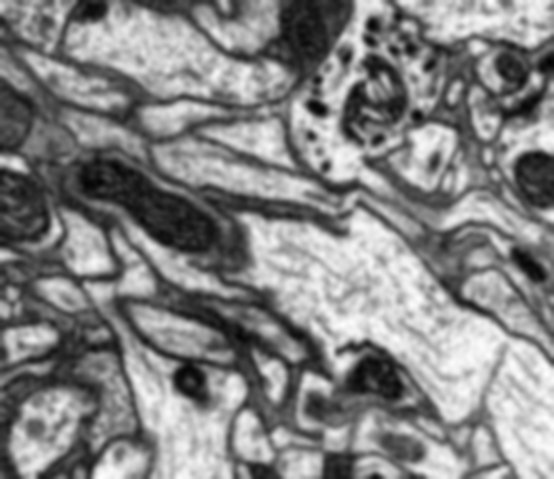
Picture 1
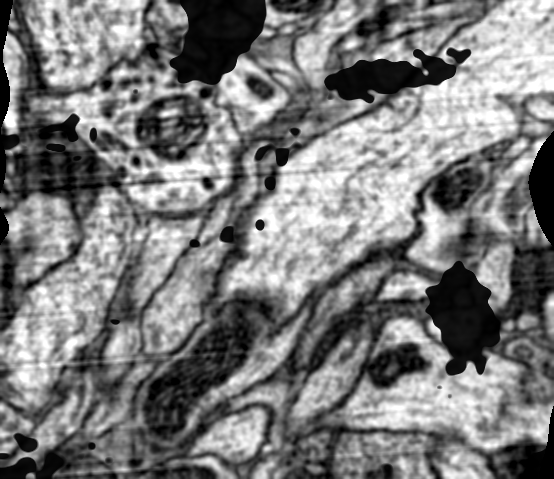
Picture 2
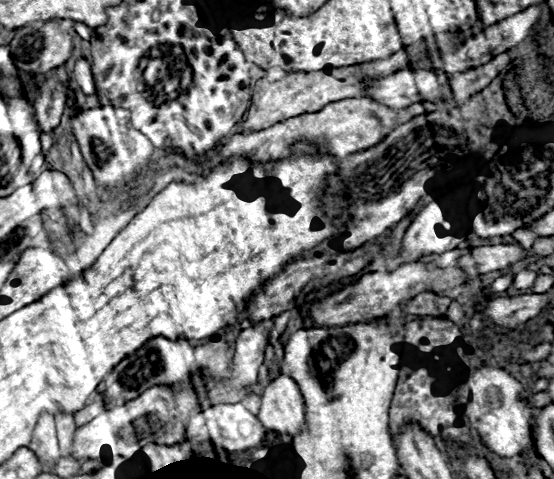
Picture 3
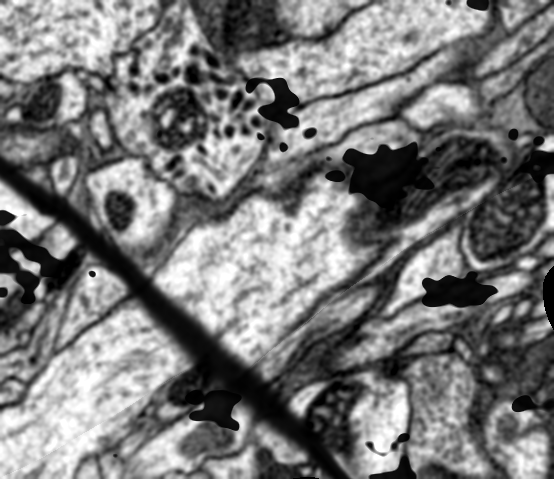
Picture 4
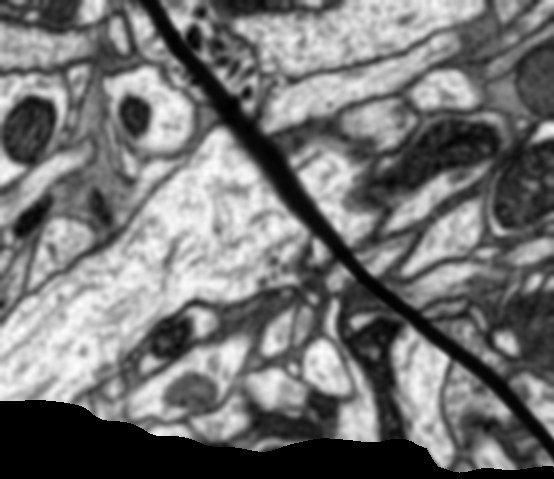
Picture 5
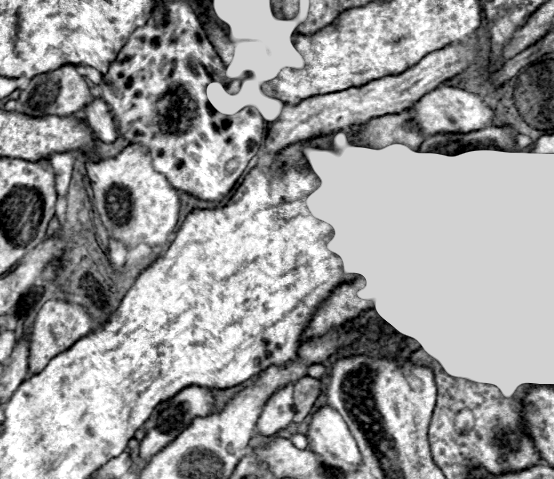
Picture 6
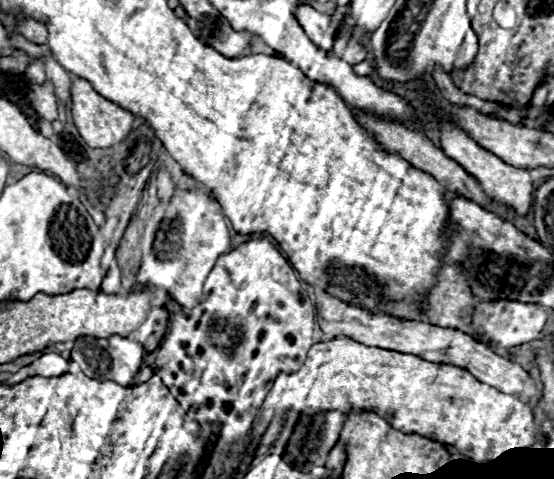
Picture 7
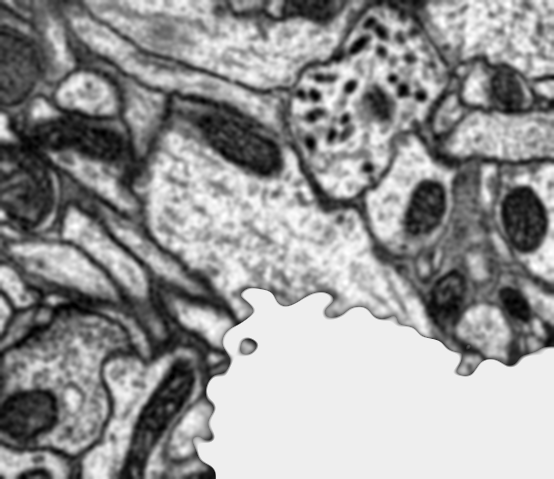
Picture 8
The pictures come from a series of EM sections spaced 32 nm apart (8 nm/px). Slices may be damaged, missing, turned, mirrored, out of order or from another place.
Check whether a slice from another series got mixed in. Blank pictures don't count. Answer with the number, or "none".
none

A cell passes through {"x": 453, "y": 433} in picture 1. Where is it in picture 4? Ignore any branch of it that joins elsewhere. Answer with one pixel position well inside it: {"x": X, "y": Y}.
{"x": 113, "y": 474}

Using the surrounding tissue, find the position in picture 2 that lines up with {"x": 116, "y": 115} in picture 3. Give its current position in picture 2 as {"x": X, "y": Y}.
{"x": 223, "y": 93}

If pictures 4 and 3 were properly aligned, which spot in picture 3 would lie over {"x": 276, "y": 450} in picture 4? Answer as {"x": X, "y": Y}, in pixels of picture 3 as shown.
{"x": 224, "y": 438}

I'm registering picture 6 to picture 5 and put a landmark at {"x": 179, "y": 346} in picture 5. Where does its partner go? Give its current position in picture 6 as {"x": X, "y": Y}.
{"x": 181, "y": 423}

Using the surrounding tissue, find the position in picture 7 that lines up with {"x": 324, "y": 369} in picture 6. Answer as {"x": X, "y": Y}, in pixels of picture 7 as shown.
{"x": 366, "y": 71}

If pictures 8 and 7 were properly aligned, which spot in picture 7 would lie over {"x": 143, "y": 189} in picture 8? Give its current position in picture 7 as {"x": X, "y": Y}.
{"x": 451, "y": 229}

